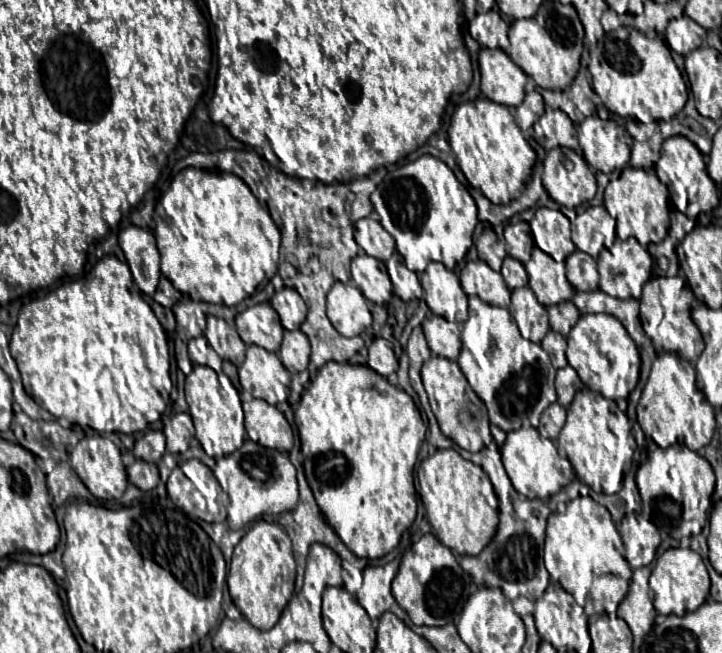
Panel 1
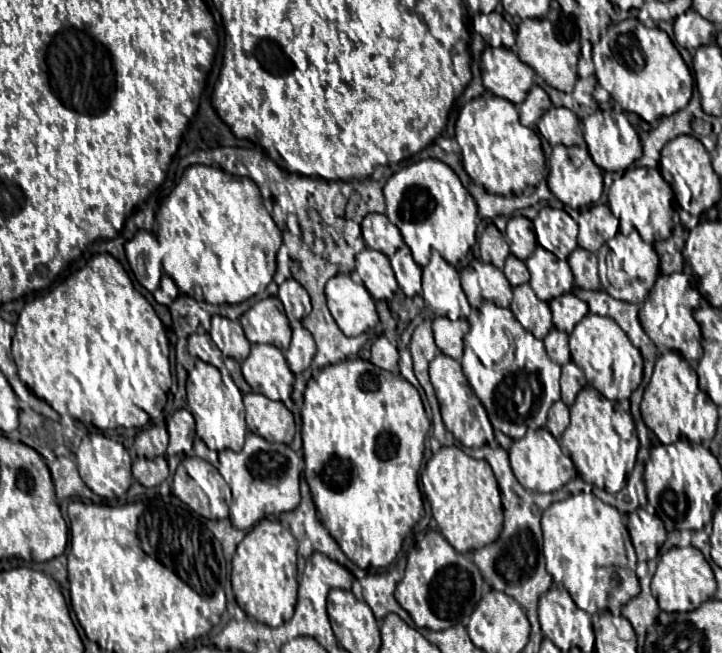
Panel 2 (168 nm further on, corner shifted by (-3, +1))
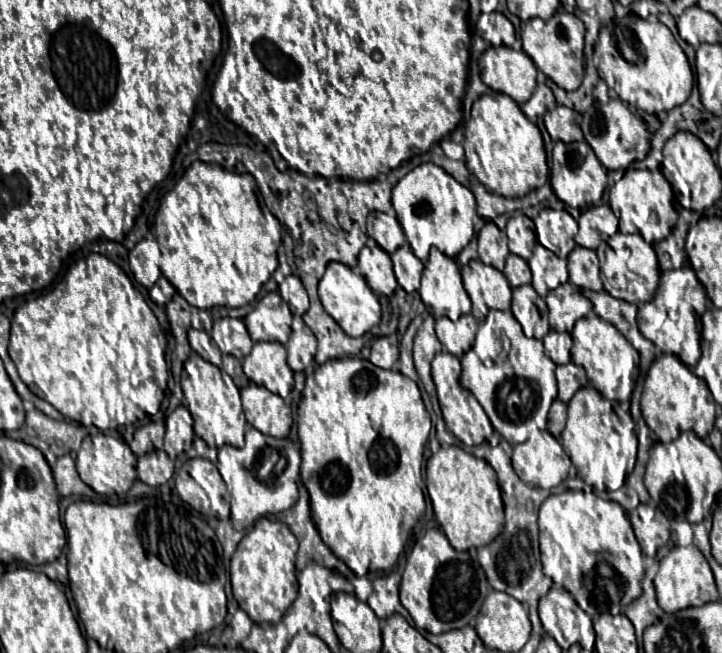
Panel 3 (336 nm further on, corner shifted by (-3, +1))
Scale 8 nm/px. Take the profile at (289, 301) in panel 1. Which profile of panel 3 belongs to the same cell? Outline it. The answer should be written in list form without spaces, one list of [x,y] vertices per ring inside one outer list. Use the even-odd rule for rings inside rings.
[[[288,275],[280,287],[278,293],[282,295],[282,299],[290,305],[292,315],[304,315],[308,311],[308,295],[304,291],[302,281],[296,275]]]

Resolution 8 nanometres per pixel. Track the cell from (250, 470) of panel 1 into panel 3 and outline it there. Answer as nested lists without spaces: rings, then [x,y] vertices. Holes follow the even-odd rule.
[[[248,427],[246,445],[240,449],[232,447],[232,445],[220,447],[216,466],[232,493],[230,521],[236,531],[244,531],[244,529],[252,527],[254,521],[264,515],[274,515],[274,513],[286,511],[298,501],[298,485],[294,479],[298,479],[298,475],[300,475],[300,451],[292,445],[290,439],[276,439],[276,437],[260,433],[254,427]]]

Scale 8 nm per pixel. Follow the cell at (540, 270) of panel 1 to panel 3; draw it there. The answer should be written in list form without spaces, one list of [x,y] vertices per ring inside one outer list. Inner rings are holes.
[[[536,245],[532,259],[528,261],[530,269],[532,269],[532,285],[538,291],[540,297],[546,297],[548,291],[556,289],[558,285],[568,281],[568,269],[566,269],[566,261],[556,257],[554,253],[550,253],[546,247]]]

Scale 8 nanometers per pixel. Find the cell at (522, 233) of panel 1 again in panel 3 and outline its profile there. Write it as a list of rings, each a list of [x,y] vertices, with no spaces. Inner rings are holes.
[[[516,215],[508,219],[506,225],[506,235],[508,235],[508,247],[514,255],[522,259],[530,259],[534,245],[536,245],[536,233],[534,233],[534,223],[526,215]]]

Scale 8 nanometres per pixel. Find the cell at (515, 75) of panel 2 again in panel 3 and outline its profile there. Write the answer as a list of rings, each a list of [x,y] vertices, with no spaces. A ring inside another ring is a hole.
[[[488,47],[480,57],[482,81],[516,103],[524,103],[536,89],[536,65],[524,53],[512,47]]]

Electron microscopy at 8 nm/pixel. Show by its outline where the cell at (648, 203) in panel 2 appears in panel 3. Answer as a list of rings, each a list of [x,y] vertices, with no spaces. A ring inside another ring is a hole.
[[[628,169],[624,177],[610,189],[610,207],[614,213],[618,211],[620,231],[640,233],[648,243],[658,243],[672,233],[678,219],[674,199],[671,185],[660,169]]]

